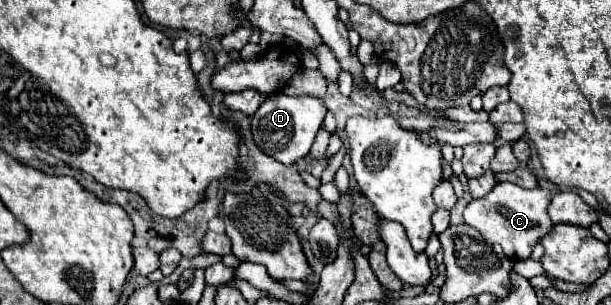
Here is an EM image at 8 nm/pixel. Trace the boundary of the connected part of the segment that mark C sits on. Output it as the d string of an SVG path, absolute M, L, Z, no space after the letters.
M496 183L496 187L482 199L470 201L464 211L464 221L480 231L486 241L500 245L504 255L512 261L528 259L534 245L552 229L552 221L546 213L550 203L550 193L546 189L522 189L512 183Z

